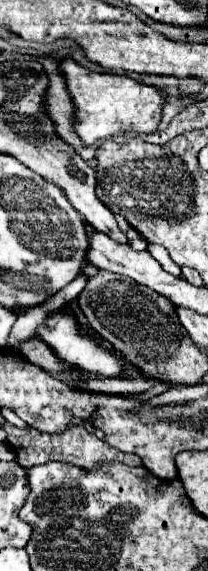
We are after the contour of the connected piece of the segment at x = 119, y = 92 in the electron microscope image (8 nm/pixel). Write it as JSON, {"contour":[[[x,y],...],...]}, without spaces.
{"contour":[[[64,59],[58,71],[66,81],[66,89],[74,105],[74,131],[84,147],[122,135],[128,129],[136,133],[154,133],[158,129],[164,105],[164,95],[160,93],[160,89],[142,85],[126,75],[88,73],[72,59]]]}

